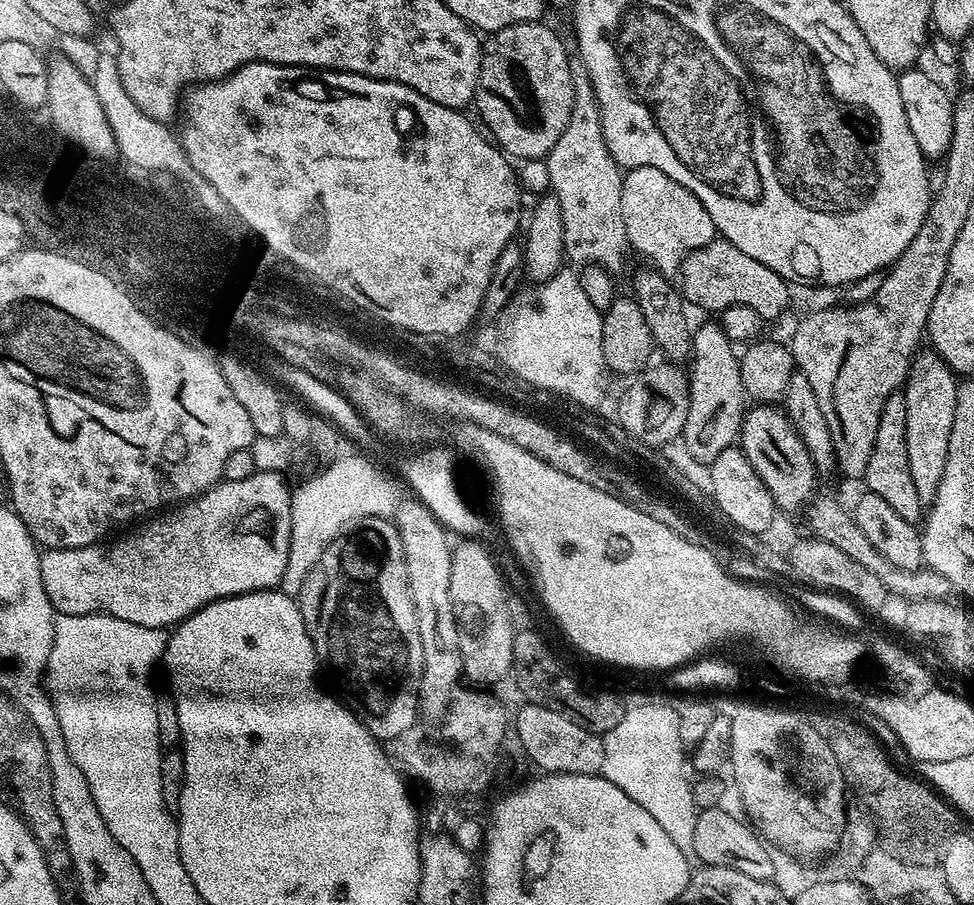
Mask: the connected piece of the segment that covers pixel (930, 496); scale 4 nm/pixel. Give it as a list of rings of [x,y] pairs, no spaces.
[[[920,350],[912,357],[908,378],[902,385],[906,402],[906,458],[910,462],[910,478],[914,478],[918,498],[926,506],[936,499],[936,491],[946,470],[950,430],[954,426],[954,410],[958,406],[957,387],[957,373],[937,352]]]

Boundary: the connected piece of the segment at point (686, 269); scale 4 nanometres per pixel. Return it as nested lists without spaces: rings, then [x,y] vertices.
[[[723,238],[711,240],[706,246],[688,253],[680,263],[679,280],[678,288],[685,301],[689,305],[697,304],[698,307],[705,308],[713,314],[725,312],[730,306],[750,306],[750,310],[758,310],[758,314],[765,322],[772,322],[783,314],[788,302],[790,304],[789,281],[784,280],[774,270],[770,270],[770,266],[762,266],[762,262],[750,258],[750,254],[742,254],[738,246]]]

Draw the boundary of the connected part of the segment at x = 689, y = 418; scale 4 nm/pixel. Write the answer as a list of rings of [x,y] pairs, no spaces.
[[[712,322],[712,324],[704,324],[699,329],[698,327],[692,333],[692,350],[691,350],[690,365],[690,387],[688,389],[688,413],[686,414],[686,422],[684,423],[684,431],[682,433],[682,441],[684,440],[684,448],[703,466],[711,465],[714,458],[718,458],[718,454],[722,454],[722,450],[733,447],[737,443],[740,434],[740,423],[744,421],[744,414],[746,411],[746,395],[742,384],[742,374],[739,373],[740,361],[738,359],[737,349],[734,347],[731,340],[726,338],[726,334],[720,329],[719,323]]]

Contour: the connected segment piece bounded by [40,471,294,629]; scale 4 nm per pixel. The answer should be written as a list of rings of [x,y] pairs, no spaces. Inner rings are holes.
[[[256,471],[250,478],[246,478],[242,482],[224,480],[221,483],[213,484],[207,492],[187,501],[179,510],[172,510],[167,514],[160,514],[155,518],[149,519],[147,521],[149,524],[137,536],[128,536],[125,540],[120,540],[117,544],[110,545],[108,549],[104,549],[105,545],[99,543],[91,544],[85,548],[58,548],[41,551],[42,586],[46,586],[46,594],[50,598],[53,609],[60,616],[94,616],[103,614],[105,616],[113,616],[114,618],[122,618],[126,622],[137,624],[138,626],[167,629],[169,626],[179,624],[181,620],[187,620],[188,617],[193,616],[195,612],[199,612],[207,604],[212,604],[215,600],[224,599],[225,596],[241,596],[244,592],[263,592],[275,589],[286,570],[292,538],[292,496],[294,492],[291,487],[288,489],[288,484],[283,480],[284,478],[279,472]]]

